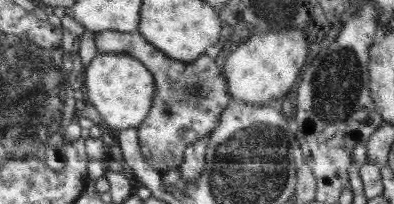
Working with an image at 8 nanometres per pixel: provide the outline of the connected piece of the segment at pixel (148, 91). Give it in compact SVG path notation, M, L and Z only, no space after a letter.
M98 51L83 73L85 100L91 102L109 127L116 130L135 128L148 117L155 101L153 76L136 56Z

